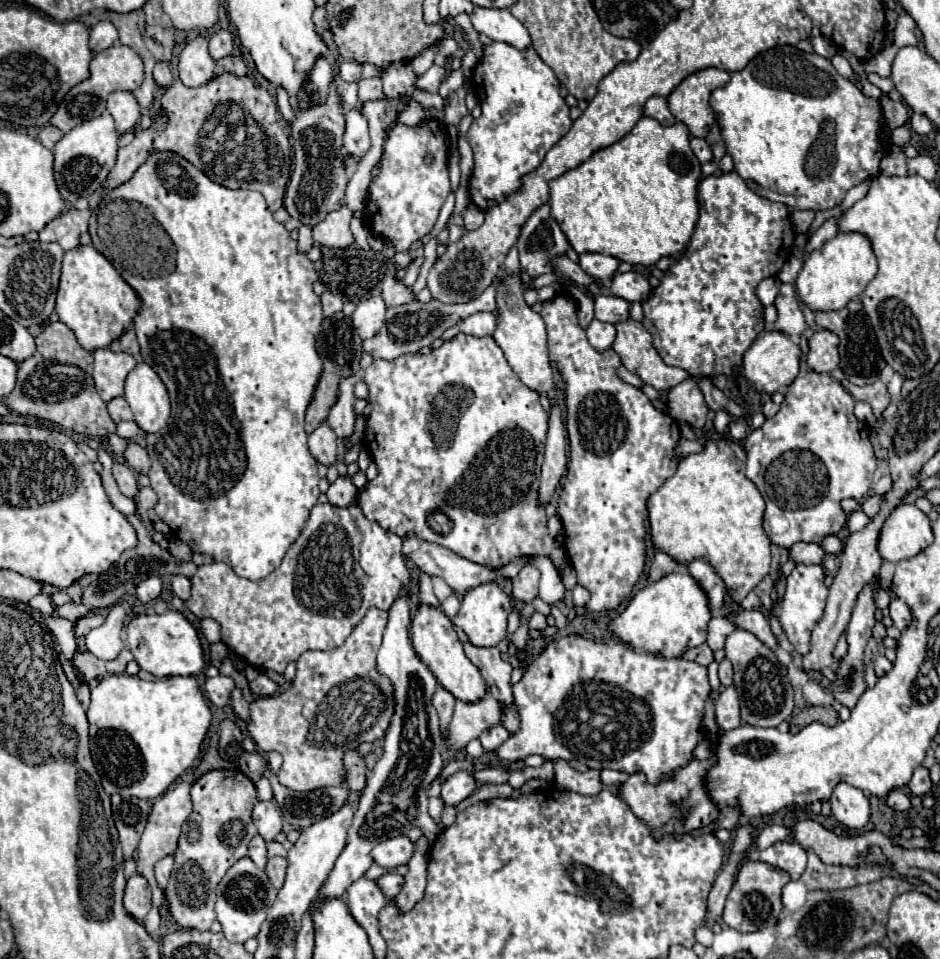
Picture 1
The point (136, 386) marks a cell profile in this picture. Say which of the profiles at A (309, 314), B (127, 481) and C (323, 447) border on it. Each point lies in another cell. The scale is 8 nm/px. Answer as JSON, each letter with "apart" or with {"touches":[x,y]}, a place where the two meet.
{"A":{"touches":[167,392]},"B":"apart","C":"apart"}

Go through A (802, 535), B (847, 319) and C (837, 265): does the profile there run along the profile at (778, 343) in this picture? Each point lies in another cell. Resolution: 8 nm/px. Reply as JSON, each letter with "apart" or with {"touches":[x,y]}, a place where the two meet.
{"A":{"touches":[792,381]},"B":"apart","C":"apart"}

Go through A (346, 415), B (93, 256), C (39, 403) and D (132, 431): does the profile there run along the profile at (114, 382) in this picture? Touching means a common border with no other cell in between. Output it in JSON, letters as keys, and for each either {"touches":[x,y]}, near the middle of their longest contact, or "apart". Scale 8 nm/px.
{"A":"apart","B":{"touches":[99,349]},"C":{"touches":[93,380]},"D":"apart"}

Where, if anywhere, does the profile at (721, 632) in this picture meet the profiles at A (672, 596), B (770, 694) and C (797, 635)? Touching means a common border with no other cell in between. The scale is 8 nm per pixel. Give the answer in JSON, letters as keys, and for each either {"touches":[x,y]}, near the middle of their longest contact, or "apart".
{"A":{"touches":[707,626]},"B":{"touches":[727,637]},"C":"apart"}

